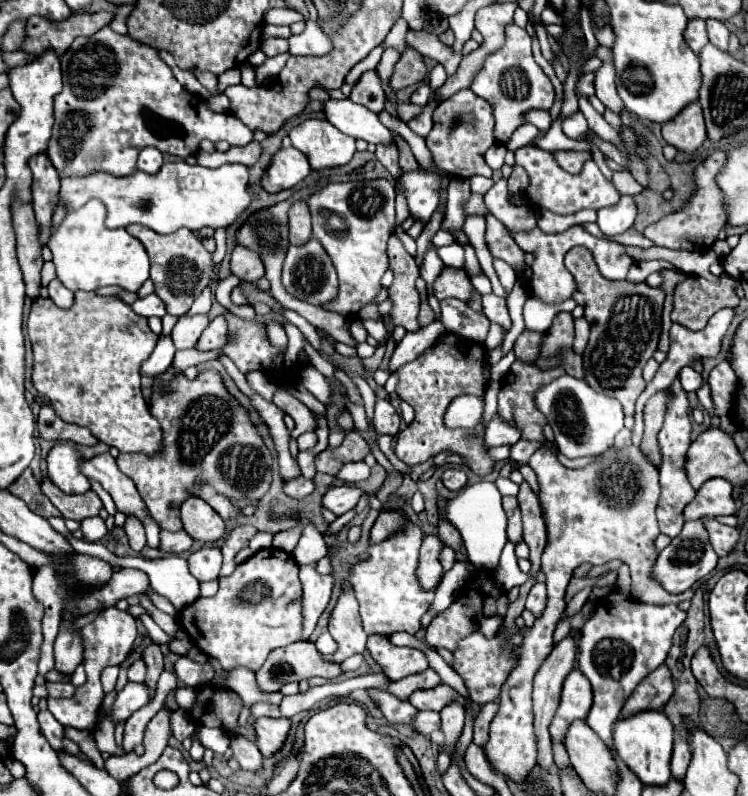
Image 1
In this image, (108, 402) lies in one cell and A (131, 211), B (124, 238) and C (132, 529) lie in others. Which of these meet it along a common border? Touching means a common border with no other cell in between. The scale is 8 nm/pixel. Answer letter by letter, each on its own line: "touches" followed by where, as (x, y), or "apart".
A: apart
B: touches (84, 290)
C: apart

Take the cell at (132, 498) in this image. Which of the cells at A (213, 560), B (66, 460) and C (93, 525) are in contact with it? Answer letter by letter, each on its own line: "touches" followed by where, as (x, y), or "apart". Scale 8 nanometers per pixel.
A: apart
B: touches (82, 472)
C: apart

